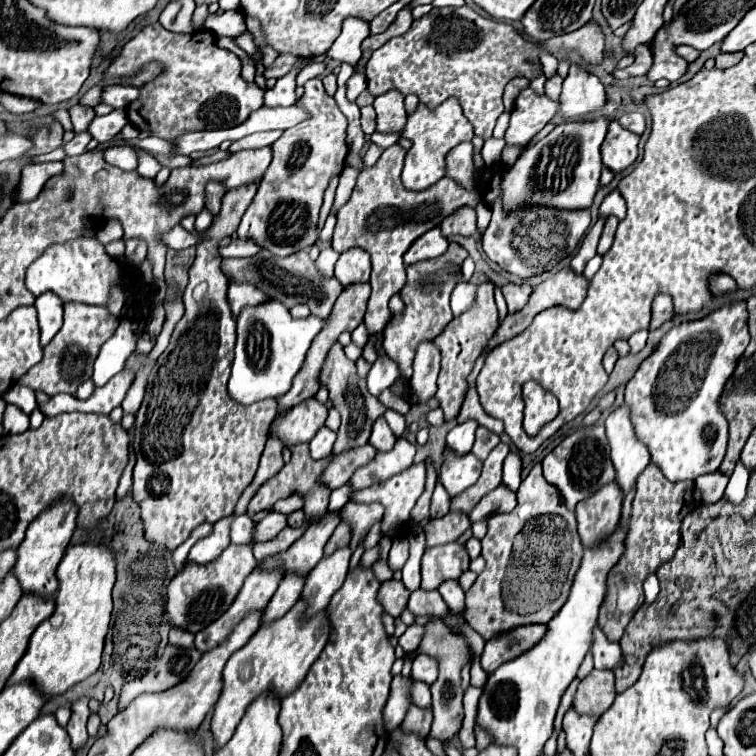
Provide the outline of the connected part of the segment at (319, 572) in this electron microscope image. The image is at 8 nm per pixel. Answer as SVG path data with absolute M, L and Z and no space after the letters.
M343 547L333 555L323 557L317 563L315 571L309 571L309 577L301 595L307 601L307 615L323 611L329 605L333 593L339 591L349 571L351 553L353 551L349 547Z

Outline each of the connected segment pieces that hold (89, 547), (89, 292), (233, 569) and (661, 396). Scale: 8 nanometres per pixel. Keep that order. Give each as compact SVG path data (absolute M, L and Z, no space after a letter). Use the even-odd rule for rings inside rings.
M99 543L71 545L57 569L57 579L57 607L53 615L35 629L27 653L7 681L7 685L33 681L39 689L45 689L47 697L65 693L75 683L93 675L101 665L103 641L113 609L111 589L115 583L115 553L111 547Z
M79 237L65 245L55 245L45 251L43 257L35 259L27 269L25 287L39 297L41 293L55 293L61 301L77 301L77 303L107 303L107 295L115 283L123 283L125 277L131 277L123 269L119 261L105 253L105 247L99 243L97 237Z
M229 545L215 561L207 565L185 565L181 573L169 583L167 589L167 613L173 627L197 633L215 619L219 619L235 601L245 577L257 567L251 545ZM187 589L193 589L193 595Z
M745 301L719 305L703 319L683 321L671 327L659 347L625 385L625 403L631 407L635 433L649 447L651 461L673 483L719 469L729 437L729 425L719 409L719 397L739 357L745 353L749 339ZM707 425L717 429L713 443L707 443L701 433Z

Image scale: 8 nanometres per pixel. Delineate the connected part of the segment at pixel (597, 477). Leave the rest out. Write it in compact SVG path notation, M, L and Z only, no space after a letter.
M593 425L593 427L581 427L569 437L565 437L545 459L543 459L543 475L545 481L555 485L563 499L565 505L573 511L579 501L587 499L595 491L599 491L603 485L611 483L615 479L615 467L609 457L609 447L607 447L607 437L605 437L605 427L603 425Z

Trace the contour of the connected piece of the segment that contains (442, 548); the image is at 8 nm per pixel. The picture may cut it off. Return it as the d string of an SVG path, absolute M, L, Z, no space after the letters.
M453 541L425 551L421 559L421 589L437 589L443 581L459 579L469 569L465 545Z

